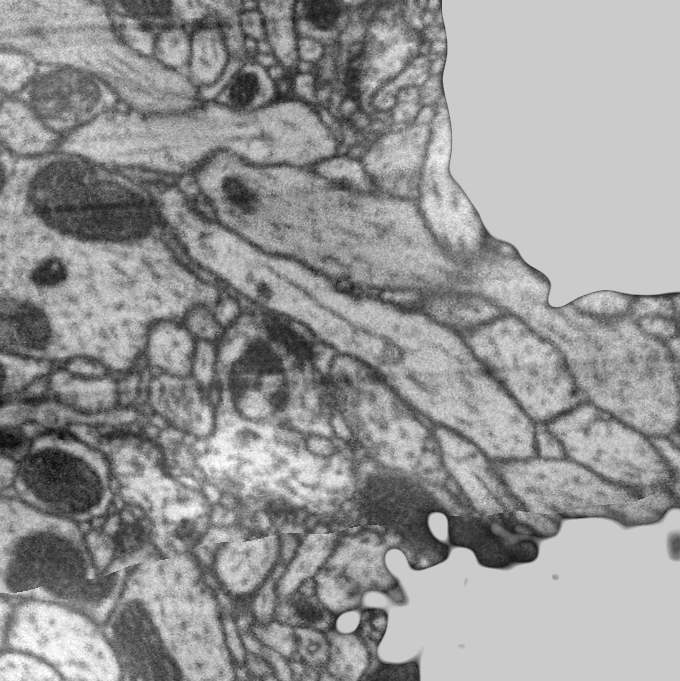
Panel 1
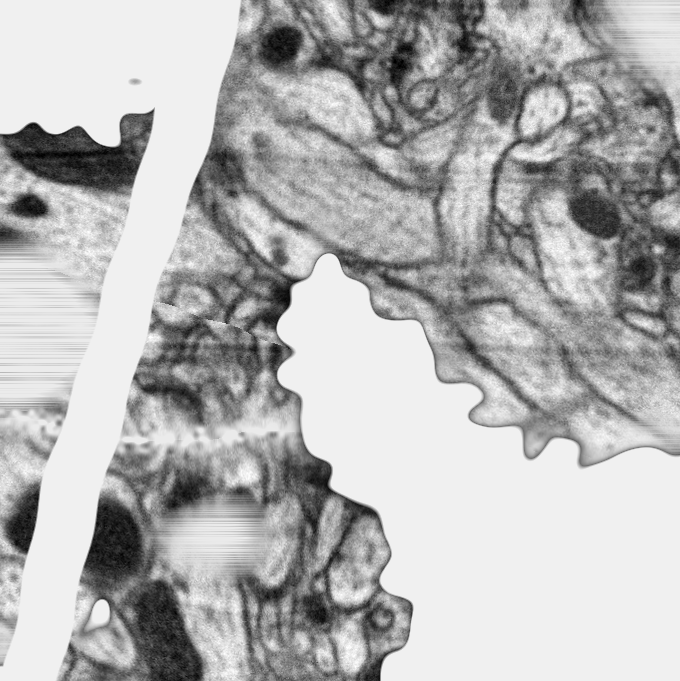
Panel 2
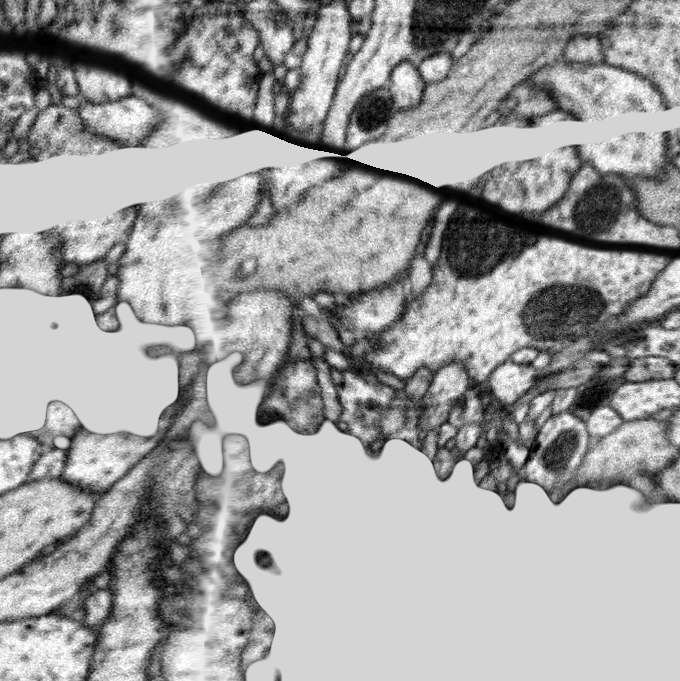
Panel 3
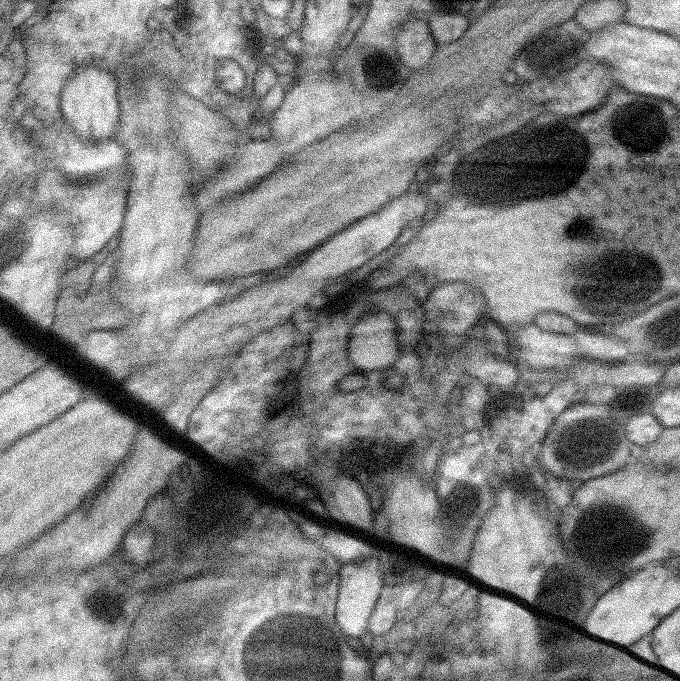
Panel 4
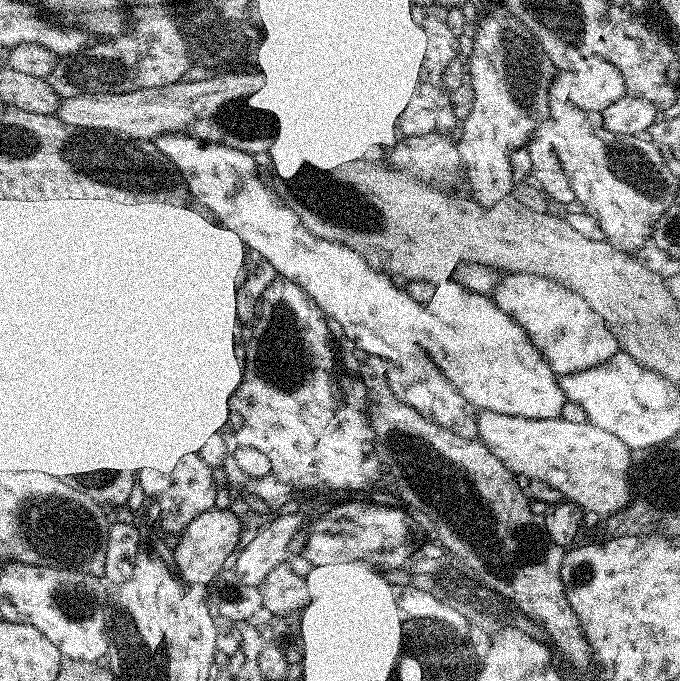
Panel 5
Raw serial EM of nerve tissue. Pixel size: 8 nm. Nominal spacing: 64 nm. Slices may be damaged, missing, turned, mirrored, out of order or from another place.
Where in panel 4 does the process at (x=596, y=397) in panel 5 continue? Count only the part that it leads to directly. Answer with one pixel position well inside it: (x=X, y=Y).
(x=55, y=388)

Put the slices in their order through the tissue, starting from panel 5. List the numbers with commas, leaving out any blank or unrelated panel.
5, 1, 2, 4, 3

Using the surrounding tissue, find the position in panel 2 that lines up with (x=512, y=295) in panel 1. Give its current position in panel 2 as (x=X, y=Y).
(x=499, y=280)

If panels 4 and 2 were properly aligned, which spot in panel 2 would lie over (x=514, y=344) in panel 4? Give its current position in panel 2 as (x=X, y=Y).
(x=176, y=344)

